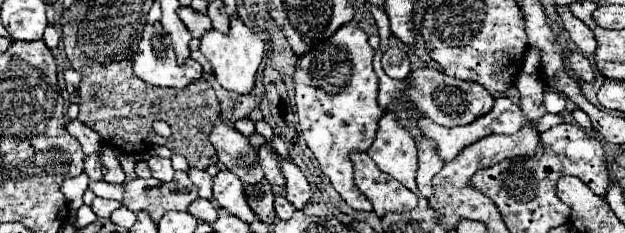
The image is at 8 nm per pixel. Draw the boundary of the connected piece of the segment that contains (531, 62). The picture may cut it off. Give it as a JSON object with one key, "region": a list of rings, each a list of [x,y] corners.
{"region":[[[528,48],[526,56],[524,56],[522,72],[524,72],[524,74],[534,74],[534,72],[538,70],[538,64],[540,64],[540,52],[534,50],[534,48]]]}

